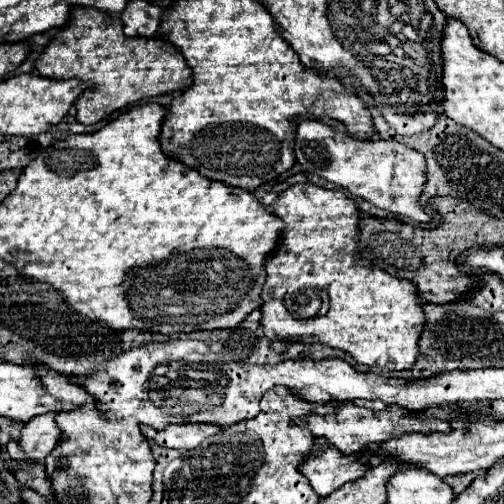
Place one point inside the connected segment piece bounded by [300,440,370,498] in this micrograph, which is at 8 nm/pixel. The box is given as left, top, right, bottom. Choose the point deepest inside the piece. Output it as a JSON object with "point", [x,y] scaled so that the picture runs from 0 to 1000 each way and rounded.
{"point":[647,933]}

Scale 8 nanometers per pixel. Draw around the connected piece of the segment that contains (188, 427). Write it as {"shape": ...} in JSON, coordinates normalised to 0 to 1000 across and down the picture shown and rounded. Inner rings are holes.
{"shape":[[[333,841],[333,849],[325,853],[302,853],[302,877],[325,889],[349,889],[369,897],[437,853],[437,845],[421,841]]]}

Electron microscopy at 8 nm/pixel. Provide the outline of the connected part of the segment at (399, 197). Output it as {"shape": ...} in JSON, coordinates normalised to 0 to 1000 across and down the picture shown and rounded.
{"shape":[[[583,238],[587,250],[587,317],[599,329],[599,337],[607,341],[623,341],[635,353],[647,353],[663,365],[671,365],[675,373],[694,377],[702,389],[722,393],[730,401],[738,401],[746,413],[762,413],[778,425],[798,425],[806,433],[813,433],[817,440],[853,440],[853,429],[841,425],[841,417],[829,405],[829,389],[837,381],[837,365],[845,361],[845,345],[841,345],[841,310],[817,294],[810,294],[806,286],[794,286],[786,278],[702,278],[690,270],[687,254],[675,242],[647,246],[639,238]]]}

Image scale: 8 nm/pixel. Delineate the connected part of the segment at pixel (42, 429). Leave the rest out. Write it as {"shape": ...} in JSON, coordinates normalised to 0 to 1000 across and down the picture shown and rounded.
{"shape":[[[91,817],[91,821],[67,825],[44,845],[36,885],[60,913],[83,917],[103,897],[115,873],[119,873],[119,853],[111,849],[107,821]]]}

